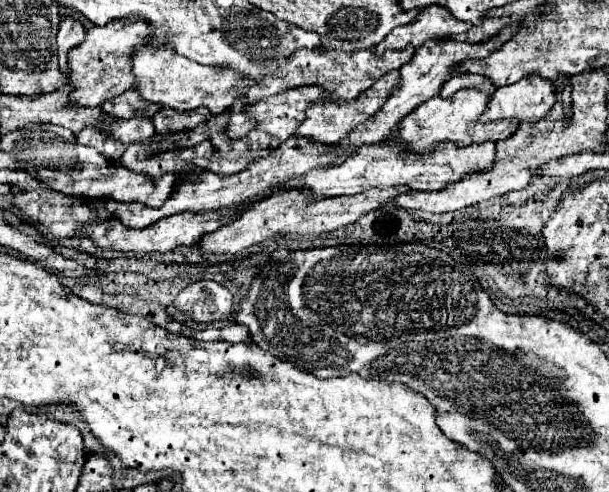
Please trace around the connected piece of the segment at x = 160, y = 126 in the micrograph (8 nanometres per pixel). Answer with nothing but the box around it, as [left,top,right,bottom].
[153,107,209,133]

